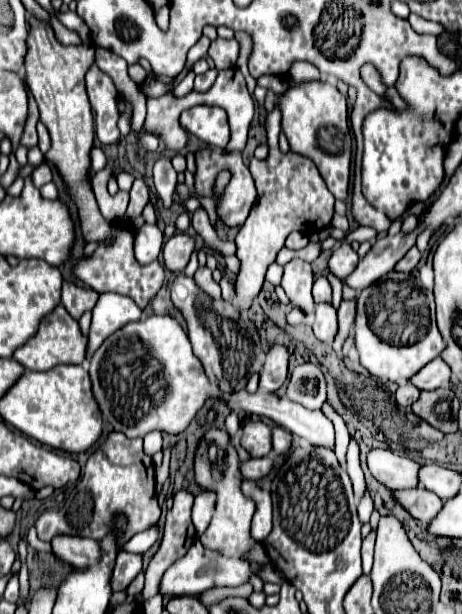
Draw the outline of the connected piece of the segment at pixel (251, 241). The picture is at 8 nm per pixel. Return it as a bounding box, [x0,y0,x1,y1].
[236,106,336,310]

